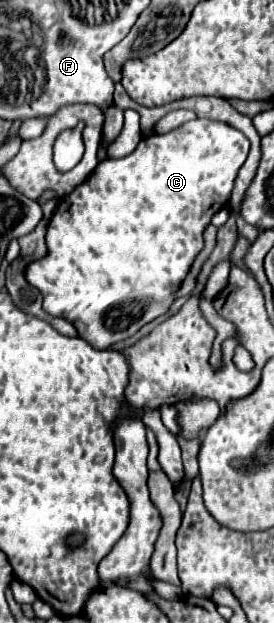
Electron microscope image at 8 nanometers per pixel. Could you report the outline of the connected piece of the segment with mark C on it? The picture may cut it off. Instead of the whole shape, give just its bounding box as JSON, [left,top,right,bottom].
[25,119,249,349]

